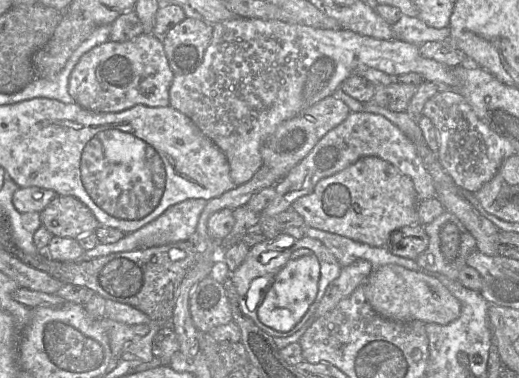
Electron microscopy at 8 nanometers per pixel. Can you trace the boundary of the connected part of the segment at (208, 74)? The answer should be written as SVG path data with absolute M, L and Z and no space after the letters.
M237 16L213 25L203 60L193 72L174 74L169 87L169 106L187 116L220 149L228 161L230 177L238 186L248 182L263 165L260 147L282 122L332 96L359 66L372 67L392 77L418 73L425 81L436 83L441 89L458 88L453 68L421 56L419 46L405 41L376 39L345 29L319 29L280 20Z

